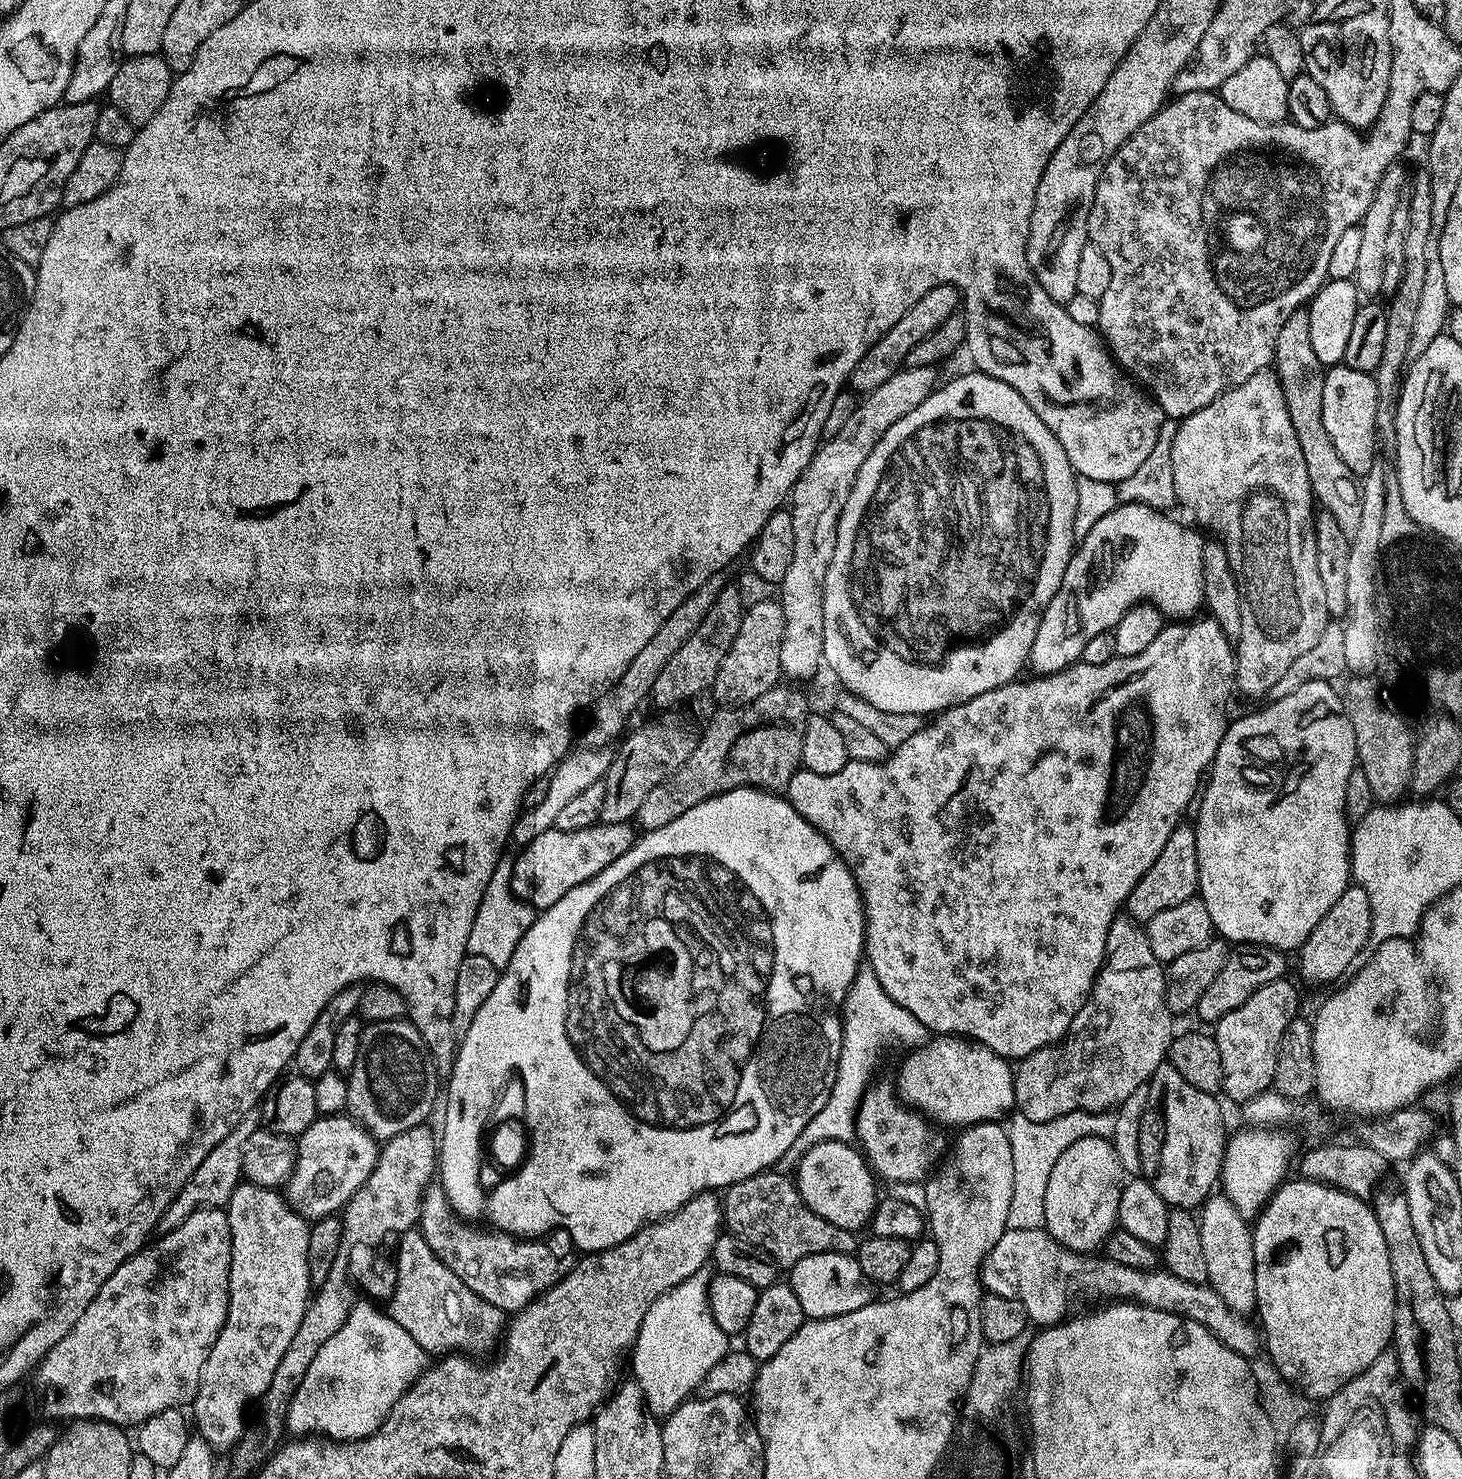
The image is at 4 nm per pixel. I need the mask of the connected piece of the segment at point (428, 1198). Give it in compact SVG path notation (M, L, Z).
M439 1183L429 1184L420 1203L418 1221L418 1231L424 1236L426 1246L430 1246L436 1257L478 1298L490 1302L490 1306L498 1306L505 1314L515 1314L521 1308L525 1308L541 1292L553 1288L559 1280L566 1278L566 1274L570 1274L570 1270L576 1265L578 1259L576 1241L573 1233L567 1232L564 1228L553 1228L543 1238L517 1238L507 1232L489 1230L487 1227L475 1228L472 1224L475 1223L457 1216Z

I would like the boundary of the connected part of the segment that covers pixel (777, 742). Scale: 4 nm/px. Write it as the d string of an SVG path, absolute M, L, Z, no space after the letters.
M788 722L762 724L742 734L726 758L725 782L728 788L763 788L773 794L787 789L790 778L801 771L802 731Z

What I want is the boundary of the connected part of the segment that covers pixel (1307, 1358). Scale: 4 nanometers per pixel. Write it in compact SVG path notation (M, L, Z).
M1289 1179L1281 1184L1254 1220L1252 1241L1254 1242L1256 1312L1258 1317L1260 1316L1258 1324L1262 1329L1262 1340L1266 1345L1267 1355L1271 1356L1277 1370L1284 1375L1297 1392L1303 1393L1313 1402L1324 1402L1340 1387L1345 1386L1346 1382L1362 1374L1378 1355L1389 1351L1392 1344L1394 1306L1396 1305L1394 1274L1390 1274L1390 1254L1386 1254L1386 1241L1382 1238L1382 1230L1378 1226L1376 1213L1361 1197L1351 1196L1349 1192L1344 1192L1341 1188L1333 1188L1330 1184L1315 1184L1313 1180L1295 1179Z

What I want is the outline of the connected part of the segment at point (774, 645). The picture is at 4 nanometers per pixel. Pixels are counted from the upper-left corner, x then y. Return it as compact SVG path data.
M779 599L754 602L745 607L738 634L726 658L722 658L722 666L718 666L718 674L710 689L710 696L717 700L717 705L743 706L752 703L760 694L781 683L780 659L785 626L786 618Z

